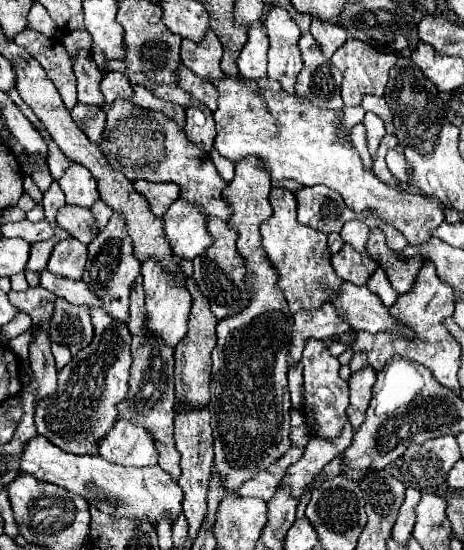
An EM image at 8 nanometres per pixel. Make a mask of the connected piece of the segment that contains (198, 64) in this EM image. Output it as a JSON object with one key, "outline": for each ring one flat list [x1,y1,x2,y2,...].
{"outline":[[206,31,202,43,194,43,190,39,182,39,182,63,192,69,202,79,222,79,224,73,220,71,222,59,222,45,214,31]]}

